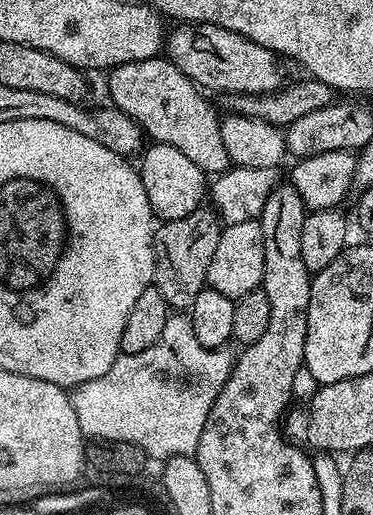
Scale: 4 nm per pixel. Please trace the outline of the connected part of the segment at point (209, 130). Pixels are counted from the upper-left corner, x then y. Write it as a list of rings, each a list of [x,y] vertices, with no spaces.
[[[160,55],[121,63],[108,75],[112,104],[132,117],[152,142],[179,149],[207,175],[218,175],[229,169],[231,164],[223,144],[220,114],[217,115],[197,84],[167,57]]]

